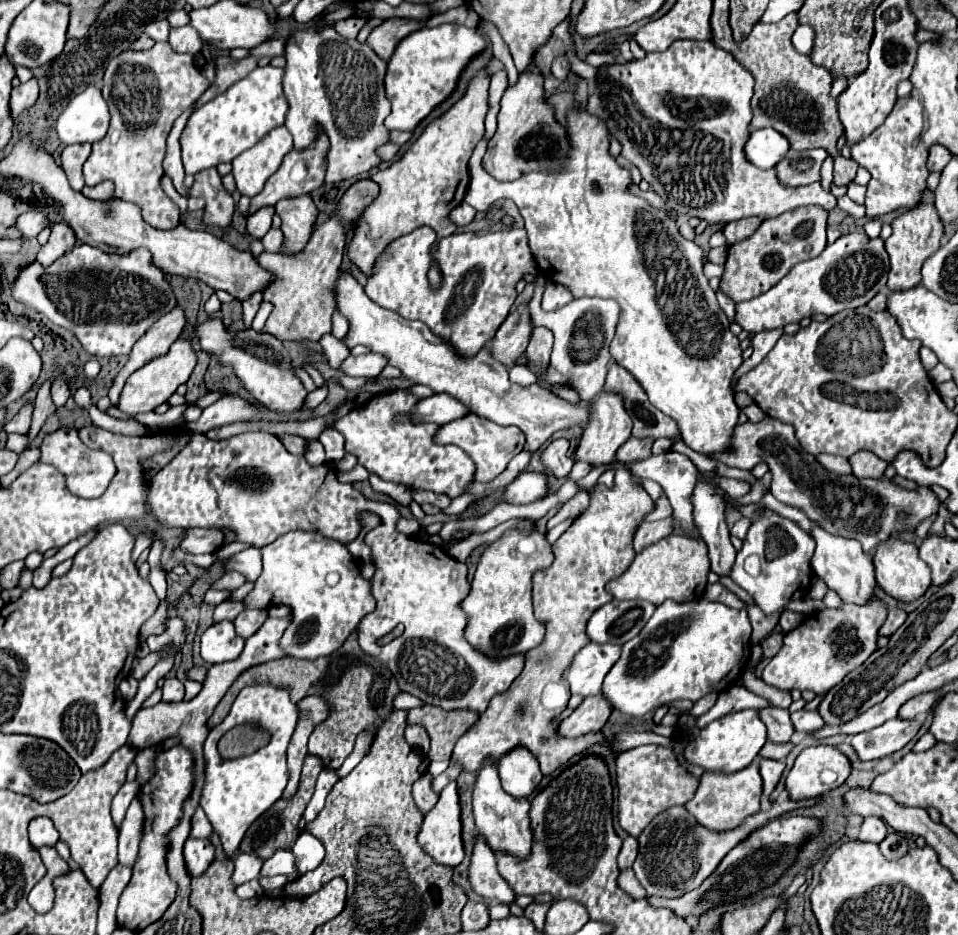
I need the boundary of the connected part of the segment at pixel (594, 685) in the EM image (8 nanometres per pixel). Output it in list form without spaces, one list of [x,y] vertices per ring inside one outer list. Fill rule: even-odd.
[[[586,644],[564,670],[564,680],[570,684],[570,692],[582,698],[600,692],[602,680],[610,666],[618,660],[620,646]]]

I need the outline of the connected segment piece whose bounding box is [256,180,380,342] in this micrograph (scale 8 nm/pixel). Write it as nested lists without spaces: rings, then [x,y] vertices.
[[[372,180],[354,182],[340,196],[336,214],[332,214],[324,224],[318,224],[318,230],[312,234],[302,252],[292,256],[262,252],[256,256],[258,264],[274,276],[274,280],[262,290],[262,298],[274,304],[274,310],[262,330],[270,330],[270,334],[280,340],[296,342],[318,342],[322,334],[330,332],[330,318],[334,312],[334,274],[338,274],[348,234],[354,232],[366,206],[378,198],[378,188],[380,186]]]

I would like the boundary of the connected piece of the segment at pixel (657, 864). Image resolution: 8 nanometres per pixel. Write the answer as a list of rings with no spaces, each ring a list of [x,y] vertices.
[[[780,798],[772,804],[772,808],[768,810],[760,810],[758,814],[750,816],[738,830],[728,830],[722,834],[714,834],[712,830],[706,830],[704,826],[698,826],[698,822],[694,822],[694,818],[690,818],[690,814],[686,814],[684,806],[674,806],[662,814],[658,814],[654,818],[654,822],[664,822],[664,824],[650,824],[640,836],[640,850],[638,850],[638,858],[634,862],[634,872],[636,878],[640,880],[640,884],[644,886],[648,896],[664,896],[664,898],[678,898],[694,888],[698,888],[718,866],[718,862],[742,840],[746,838],[752,830],[756,830],[758,826],[764,826],[766,822],[770,822],[772,818],[778,818],[782,814],[788,814],[796,808],[802,806],[810,806],[814,804],[818,798],[812,800],[802,800],[802,802],[794,802],[790,798]]]

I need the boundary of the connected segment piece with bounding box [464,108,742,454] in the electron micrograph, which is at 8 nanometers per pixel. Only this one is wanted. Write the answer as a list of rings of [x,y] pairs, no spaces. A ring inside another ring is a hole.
[[[572,108],[568,112],[566,128],[570,132],[572,152],[558,172],[530,172],[504,184],[494,180],[482,168],[486,140],[480,140],[470,158],[470,184],[464,202],[478,212],[484,212],[498,198],[512,198],[526,222],[528,246],[536,258],[540,274],[566,286],[574,298],[600,296],[616,300],[620,306],[620,318],[610,344],[612,358],[642,384],[650,402],[658,410],[676,420],[682,440],[692,450],[700,454],[724,452],[728,450],[730,434],[740,414],[730,384],[734,370],[742,364],[742,350],[738,338],[730,332],[730,322],[718,306],[714,290],[708,286],[708,278],[702,274],[704,252],[692,240],[682,238],[676,222],[662,210],[626,190],[632,182],[630,174],[610,158],[608,130],[602,120],[592,118],[586,108]],[[594,182],[600,186],[600,192],[592,190]]]

